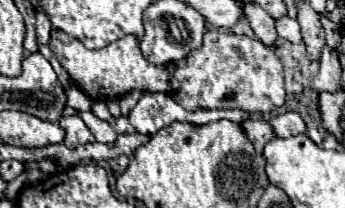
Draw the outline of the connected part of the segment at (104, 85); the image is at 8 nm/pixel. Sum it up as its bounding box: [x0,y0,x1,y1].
[49,29,169,101]

